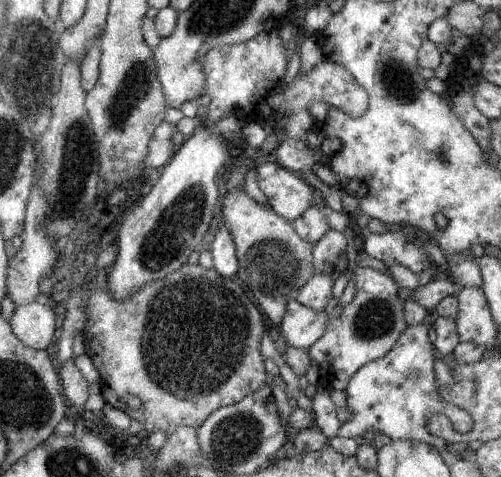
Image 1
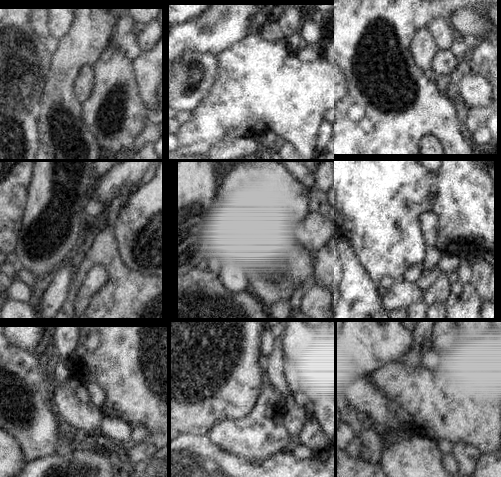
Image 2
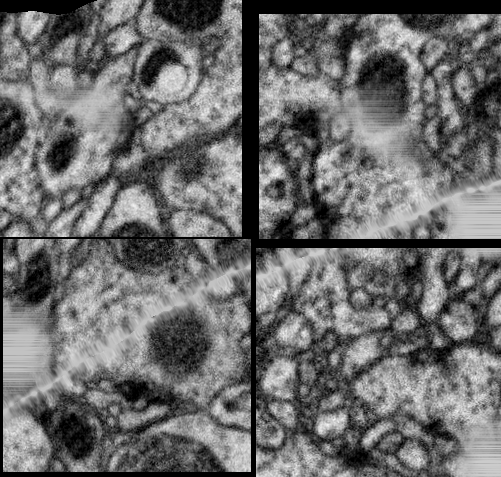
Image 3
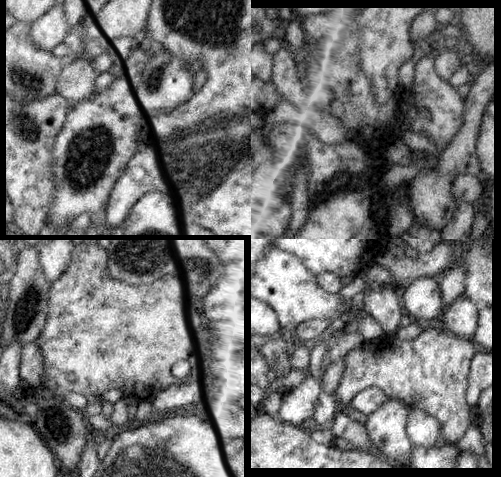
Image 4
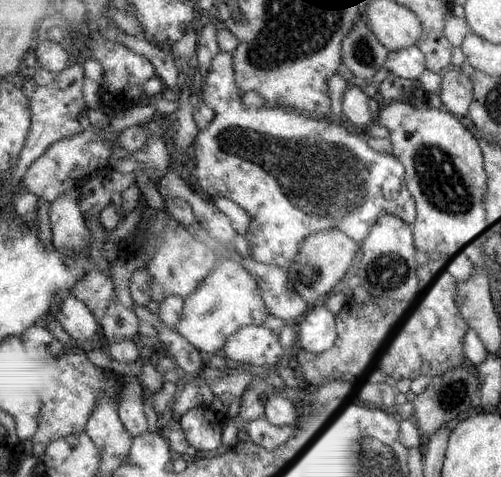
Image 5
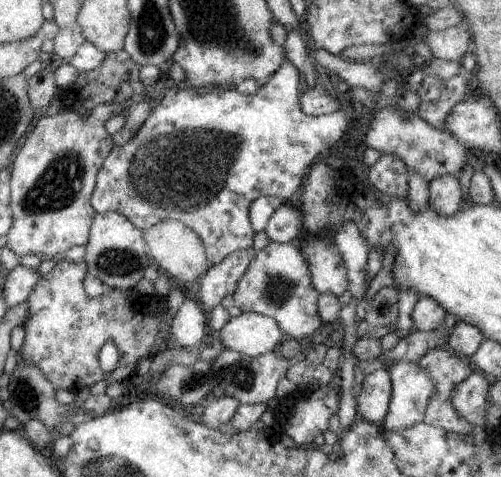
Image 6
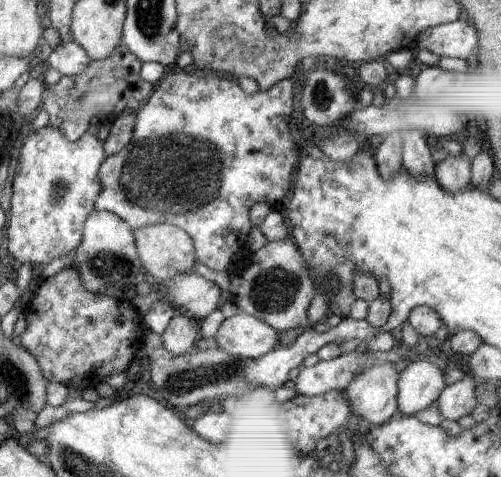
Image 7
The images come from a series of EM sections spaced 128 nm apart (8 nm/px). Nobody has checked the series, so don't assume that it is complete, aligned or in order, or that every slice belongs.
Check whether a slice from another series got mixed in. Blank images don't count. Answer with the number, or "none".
none

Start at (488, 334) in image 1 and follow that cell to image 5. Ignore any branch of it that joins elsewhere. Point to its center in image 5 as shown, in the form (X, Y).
(77, 320)

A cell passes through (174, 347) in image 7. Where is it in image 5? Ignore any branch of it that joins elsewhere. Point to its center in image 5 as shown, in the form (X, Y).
(318, 329)

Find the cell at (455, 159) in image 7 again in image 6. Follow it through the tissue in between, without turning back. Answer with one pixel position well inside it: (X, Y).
(444, 194)

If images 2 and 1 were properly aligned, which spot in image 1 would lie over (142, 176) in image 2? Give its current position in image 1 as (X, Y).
(147, 174)

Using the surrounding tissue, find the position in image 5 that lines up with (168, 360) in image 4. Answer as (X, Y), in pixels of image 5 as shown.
(349, 374)

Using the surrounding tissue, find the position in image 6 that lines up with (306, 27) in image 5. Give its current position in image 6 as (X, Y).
(203, 17)

